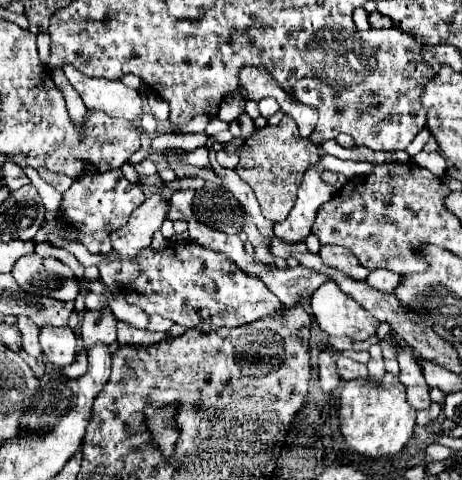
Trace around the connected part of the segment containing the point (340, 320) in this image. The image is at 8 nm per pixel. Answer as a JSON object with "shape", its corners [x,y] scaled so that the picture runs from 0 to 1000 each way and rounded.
{"shape":[[[725,588],[690,596],[673,617],[673,638],[686,675],[712,700],[794,708],[820,683],[820,667],[781,642],[755,613],[738,608]]]}

